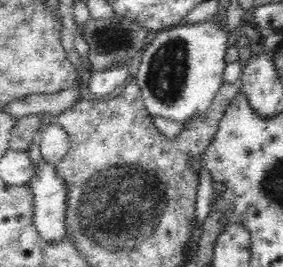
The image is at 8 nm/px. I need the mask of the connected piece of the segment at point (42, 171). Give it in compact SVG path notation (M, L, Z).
M41 159L30 187L34 193L37 231L47 241L57 241L66 235L69 194L65 178L57 172L56 163Z

